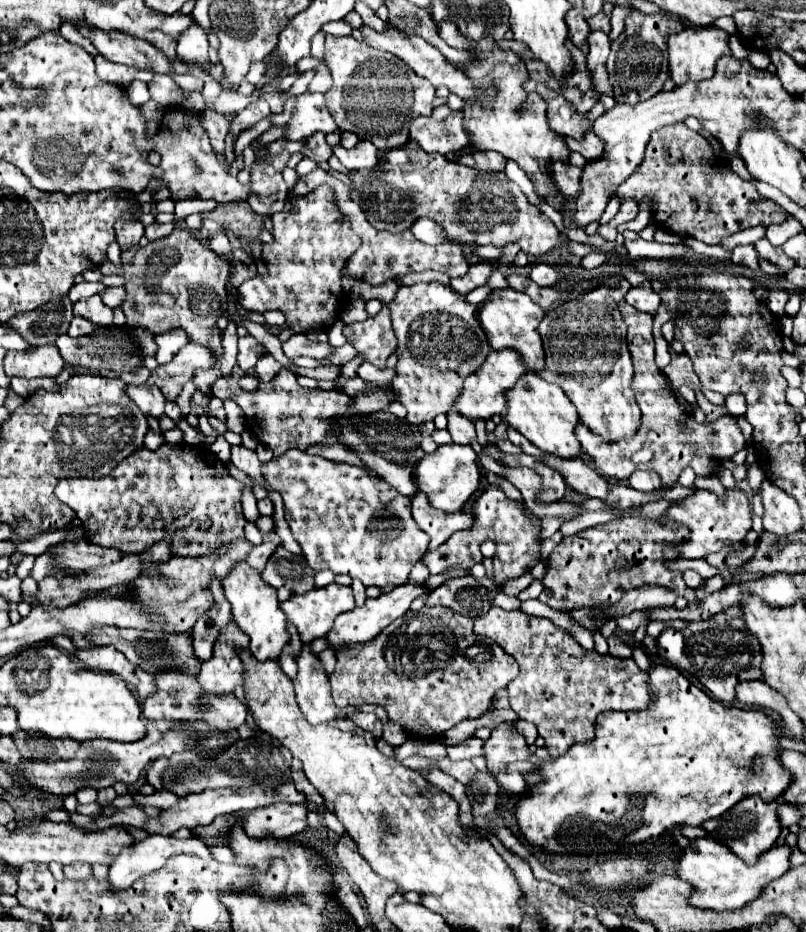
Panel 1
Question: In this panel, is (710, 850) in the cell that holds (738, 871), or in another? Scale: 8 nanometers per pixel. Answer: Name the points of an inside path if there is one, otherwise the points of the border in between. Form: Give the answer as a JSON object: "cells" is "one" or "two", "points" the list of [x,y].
{"cells":"one","points":[[723,856]]}

